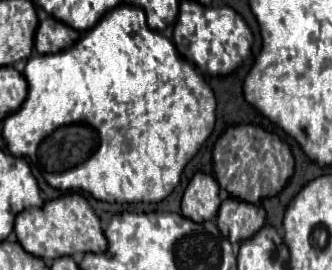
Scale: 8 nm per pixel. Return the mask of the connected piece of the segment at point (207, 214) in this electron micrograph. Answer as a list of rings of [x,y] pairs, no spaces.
[[[196,173],[184,191],[182,215],[196,223],[202,223],[212,219],[218,207],[220,207],[220,197],[216,179],[206,173]]]

